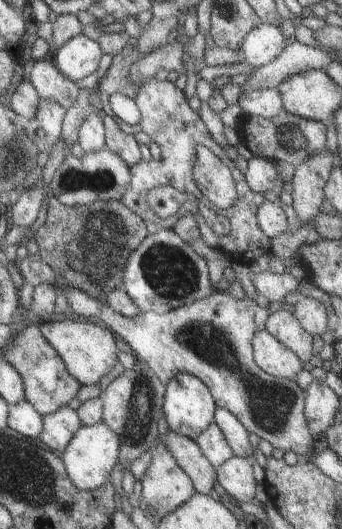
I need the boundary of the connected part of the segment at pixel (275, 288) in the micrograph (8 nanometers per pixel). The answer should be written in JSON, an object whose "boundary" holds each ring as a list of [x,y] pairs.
{"boundary":[[[270,270],[250,274],[251,283],[258,295],[264,297],[266,302],[278,301],[288,293],[296,291],[298,282],[284,272],[275,274]]]}

